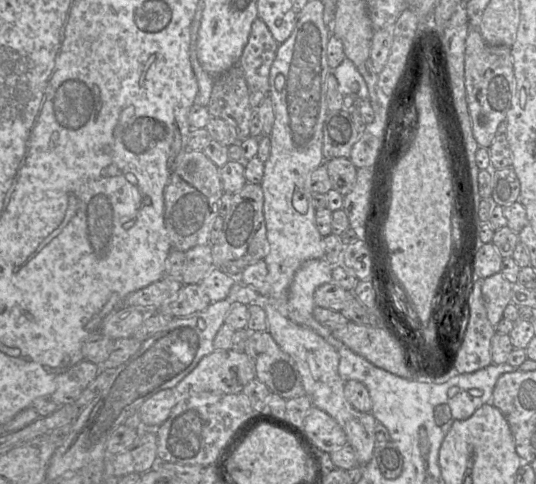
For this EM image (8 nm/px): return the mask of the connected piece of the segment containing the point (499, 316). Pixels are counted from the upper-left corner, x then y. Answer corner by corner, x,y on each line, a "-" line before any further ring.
501,272
483,281
482,297
492,326
497,326
503,319
504,309
511,303
512,285

